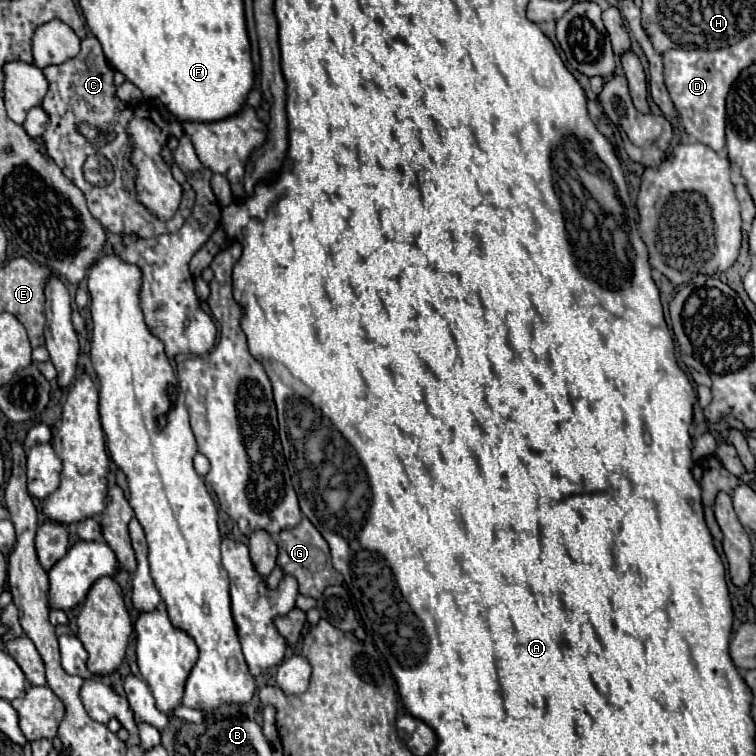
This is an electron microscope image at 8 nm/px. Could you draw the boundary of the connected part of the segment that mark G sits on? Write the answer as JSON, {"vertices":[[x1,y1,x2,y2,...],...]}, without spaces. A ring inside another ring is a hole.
{"vertices":[[304,517,302,523,294,529,286,529,278,537,278,567,282,567,284,575,292,575,300,585,300,595,320,599,324,589,330,585,342,585,342,575,332,567,328,543,318,533,318,529]]}

